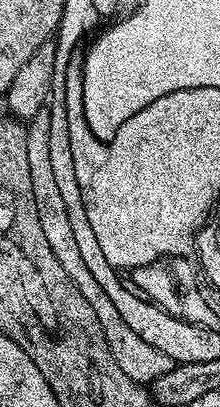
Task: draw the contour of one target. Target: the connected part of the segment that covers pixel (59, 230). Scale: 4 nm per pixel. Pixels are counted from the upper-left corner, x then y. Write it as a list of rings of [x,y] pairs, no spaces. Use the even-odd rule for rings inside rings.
[[[49,106],[40,109],[36,117],[28,120],[26,132],[28,133],[28,177],[32,177],[32,197],[36,201],[36,217],[38,218],[38,229],[48,241],[48,249],[56,253],[56,261],[64,268],[64,273],[80,289],[84,301],[92,305],[96,317],[100,321],[100,329],[104,329],[104,337],[108,341],[108,349],[112,349],[112,357],[116,357],[116,365],[132,377],[132,381],[143,385],[152,385],[156,377],[164,377],[176,365],[168,353],[160,353],[160,349],[152,349],[144,337],[136,337],[132,329],[120,317],[116,305],[108,298],[108,293],[100,289],[100,281],[92,277],[92,272],[88,270],[88,265],[84,265],[84,257],[80,257],[80,248],[76,245],[76,233],[72,233],[72,220],[68,218],[68,209],[64,205],[64,193],[60,193],[60,188],[56,182],[56,177],[52,174],[52,160],[49,156],[48,137],[50,136],[50,117],[52,111]]]

